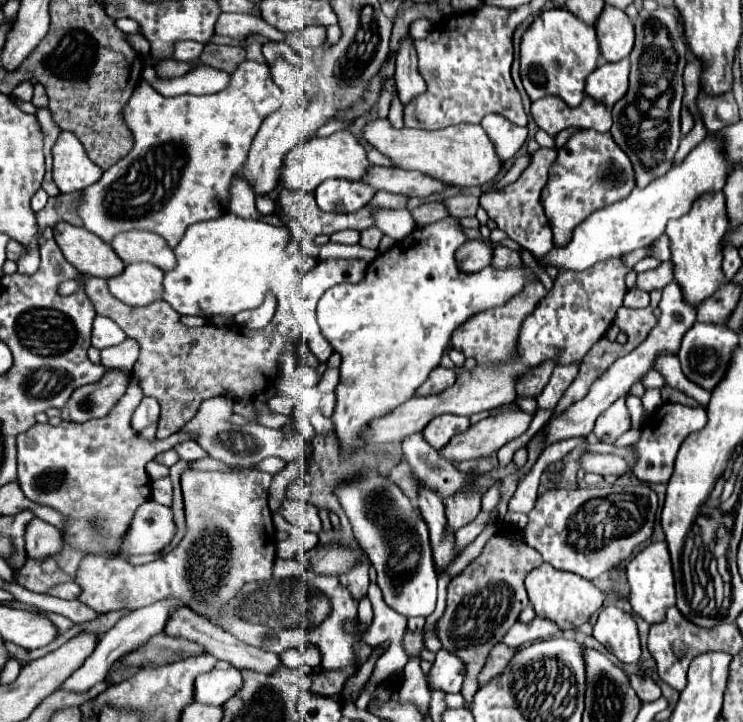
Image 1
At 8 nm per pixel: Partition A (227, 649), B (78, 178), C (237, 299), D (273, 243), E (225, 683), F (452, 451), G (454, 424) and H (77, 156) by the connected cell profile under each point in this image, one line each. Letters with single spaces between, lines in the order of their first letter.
A
B H
C D
E
F
G

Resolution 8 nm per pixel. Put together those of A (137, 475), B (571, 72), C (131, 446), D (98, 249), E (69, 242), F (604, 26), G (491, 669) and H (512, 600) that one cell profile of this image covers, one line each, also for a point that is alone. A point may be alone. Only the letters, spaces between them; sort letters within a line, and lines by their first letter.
A C
B
D E
F
G
H

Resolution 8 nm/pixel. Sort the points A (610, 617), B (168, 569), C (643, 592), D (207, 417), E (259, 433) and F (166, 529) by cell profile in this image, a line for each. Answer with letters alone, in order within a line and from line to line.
A
B
C
D E
F

